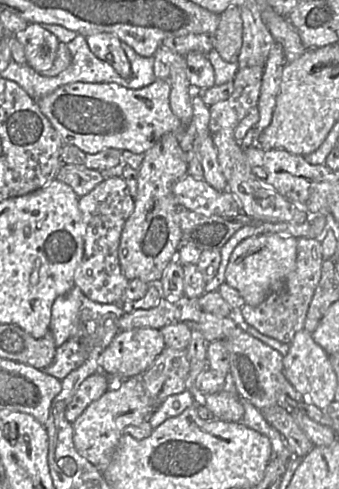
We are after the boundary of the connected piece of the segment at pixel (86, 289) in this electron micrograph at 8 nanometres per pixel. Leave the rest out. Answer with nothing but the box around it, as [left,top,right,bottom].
[74,176,134,304]

